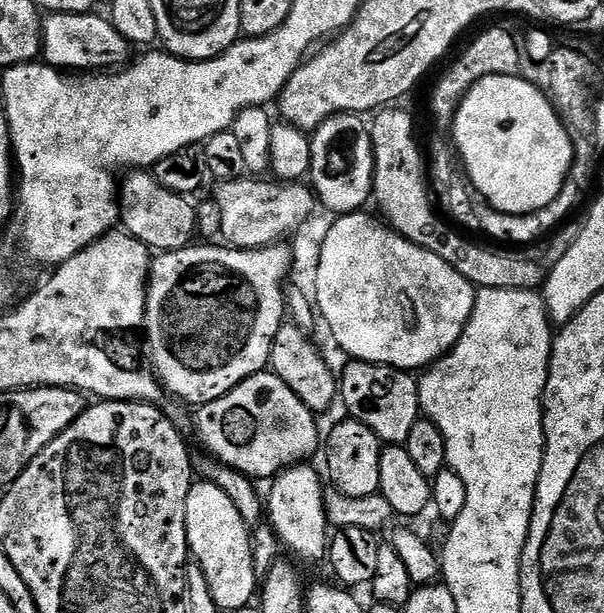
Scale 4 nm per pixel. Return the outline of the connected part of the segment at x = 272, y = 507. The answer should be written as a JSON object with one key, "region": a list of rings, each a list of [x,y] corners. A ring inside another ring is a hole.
{"region":[[[303,462],[273,477],[270,497],[265,497],[264,512],[268,523],[278,538],[283,549],[291,552],[291,557],[299,556],[302,560],[318,560],[328,552],[328,521],[324,505],[324,487],[318,472]]]}

